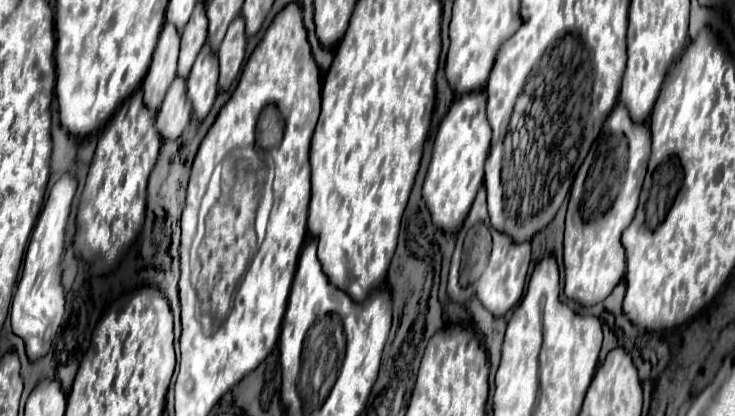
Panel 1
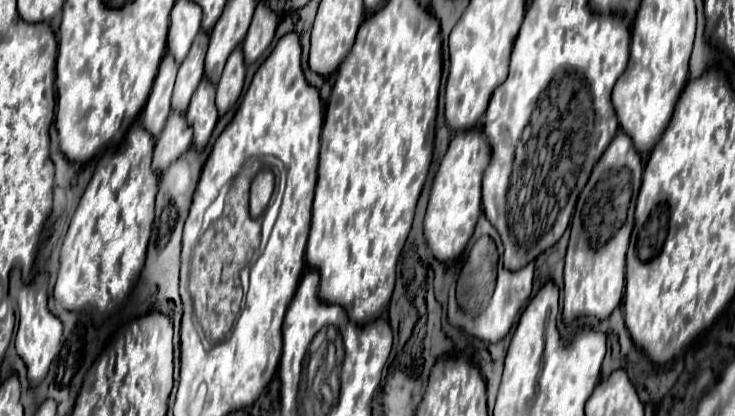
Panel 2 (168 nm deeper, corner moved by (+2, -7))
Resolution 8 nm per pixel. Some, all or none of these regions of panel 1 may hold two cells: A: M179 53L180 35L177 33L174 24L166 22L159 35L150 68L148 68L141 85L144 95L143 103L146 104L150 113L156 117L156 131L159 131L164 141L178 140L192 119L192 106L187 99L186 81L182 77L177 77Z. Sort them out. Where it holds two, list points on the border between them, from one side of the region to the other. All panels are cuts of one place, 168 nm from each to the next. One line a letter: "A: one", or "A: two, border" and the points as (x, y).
A: two, border (176, 76), (170, 83), (155, 115)

